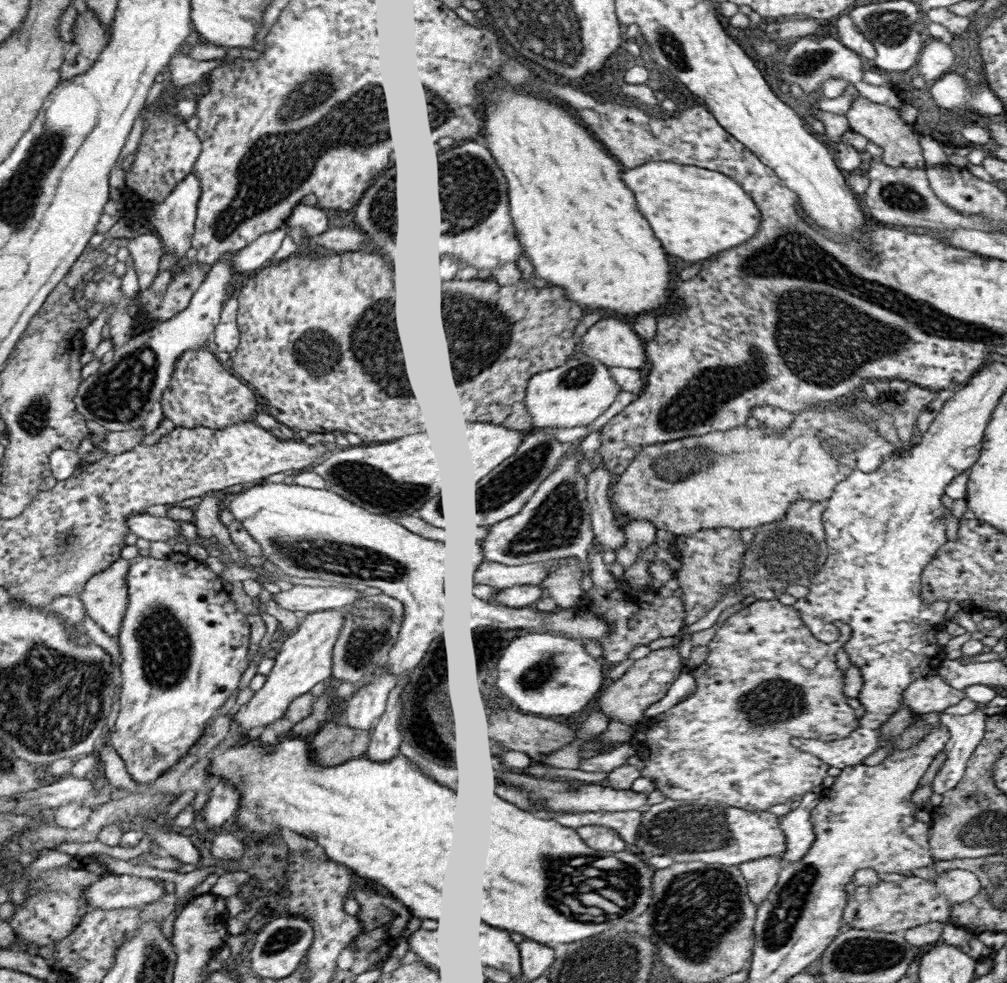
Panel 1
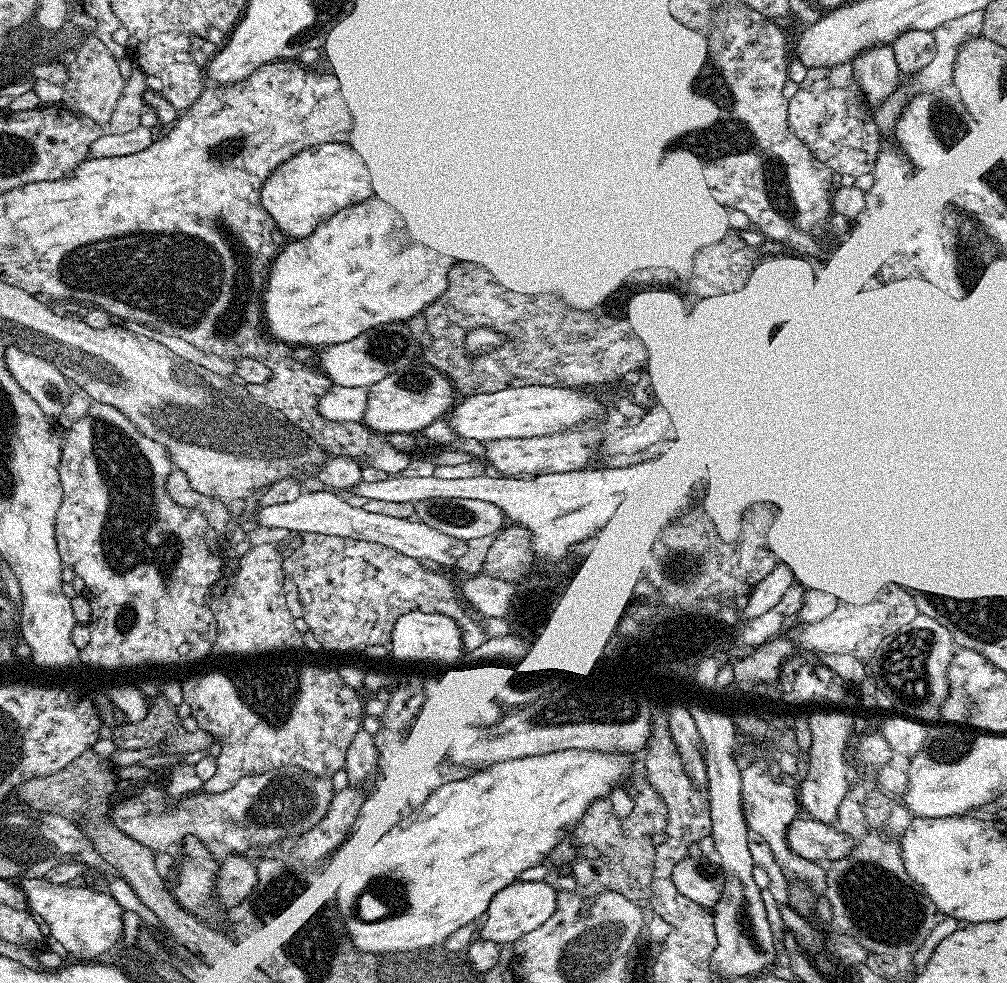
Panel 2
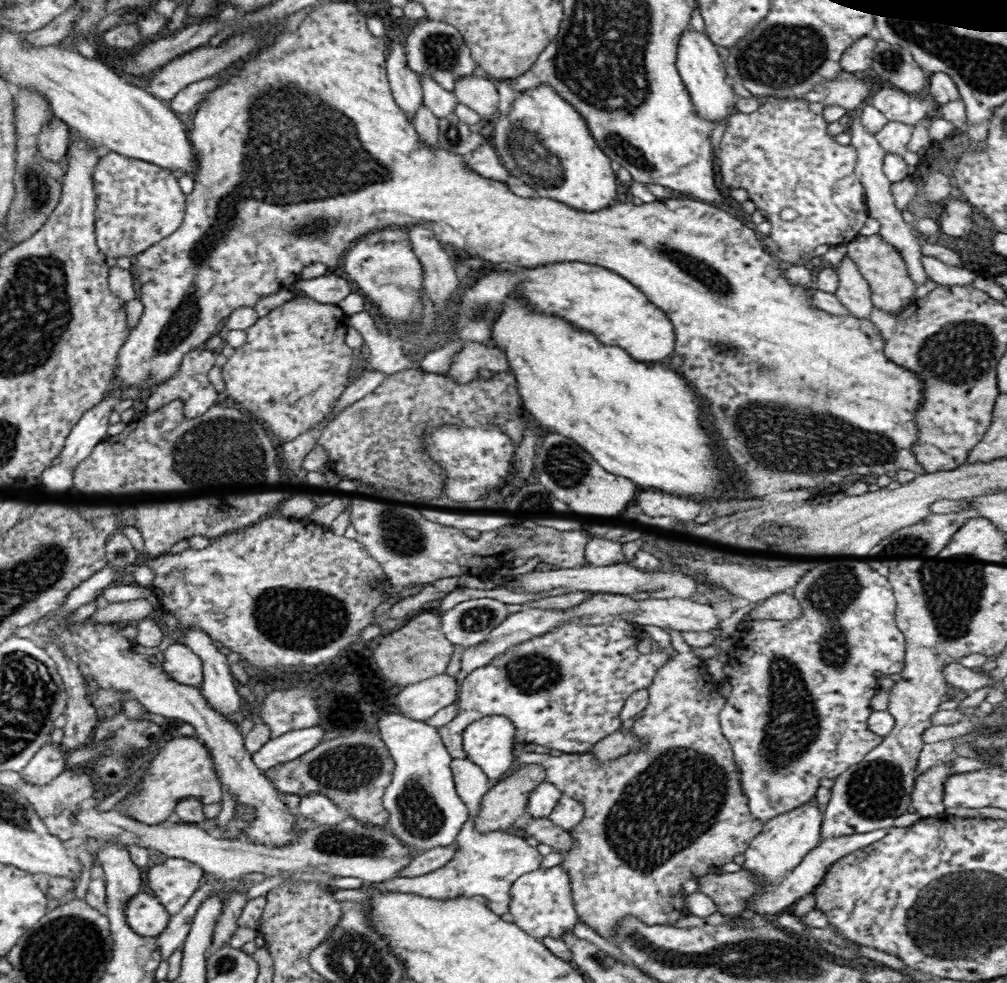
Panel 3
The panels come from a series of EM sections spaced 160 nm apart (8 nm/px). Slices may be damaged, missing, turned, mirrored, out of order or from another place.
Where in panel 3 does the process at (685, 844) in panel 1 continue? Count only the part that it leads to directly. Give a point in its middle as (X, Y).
(746, 974)

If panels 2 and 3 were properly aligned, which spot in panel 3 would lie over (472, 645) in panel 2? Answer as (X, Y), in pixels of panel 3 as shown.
(446, 740)

